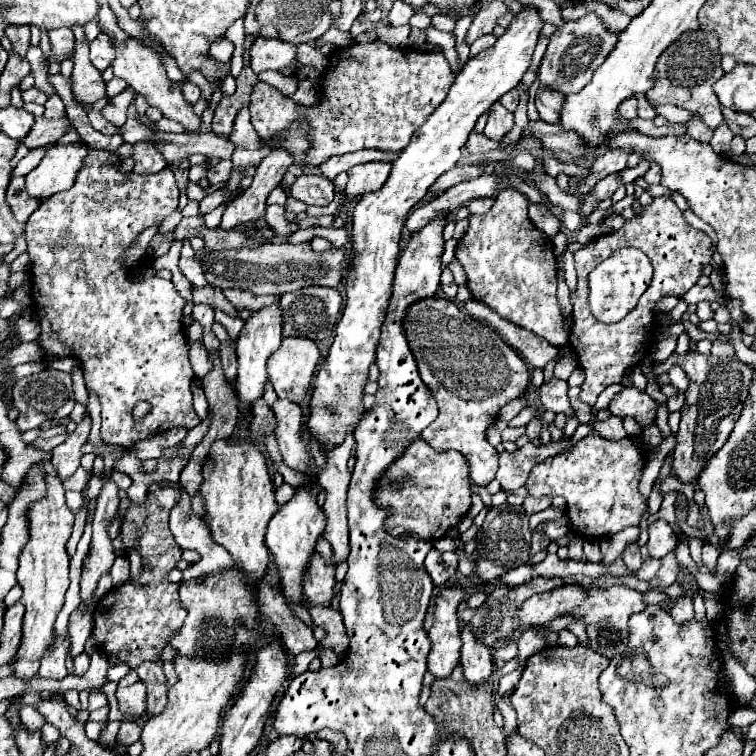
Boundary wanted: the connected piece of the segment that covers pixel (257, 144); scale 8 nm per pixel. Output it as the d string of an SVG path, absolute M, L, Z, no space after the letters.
M244 106L234 122L234 130L230 134L230 140L236 144L236 152L232 156L234 166L248 166L258 164L266 154L270 154L274 148L260 142L254 126L250 124L248 106Z

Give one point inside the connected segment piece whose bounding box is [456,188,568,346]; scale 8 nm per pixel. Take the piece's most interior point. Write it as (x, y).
(510, 265)

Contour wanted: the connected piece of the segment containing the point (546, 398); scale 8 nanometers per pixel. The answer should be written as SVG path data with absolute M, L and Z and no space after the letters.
M556 376L550 382L544 382L540 386L540 404L544 406L544 410L552 410L552 412L564 412L566 416L574 416L574 410L570 408L568 402L568 384L564 380L558 380Z

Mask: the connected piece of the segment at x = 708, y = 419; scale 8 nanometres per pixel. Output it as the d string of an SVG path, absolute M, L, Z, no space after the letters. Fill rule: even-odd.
M686 352L682 356L672 354L670 358L654 367L654 375L658 384L658 377L664 372L669 372L673 364L680 364L690 378L690 384L684 392L686 402L682 408L680 428L676 432L674 470L676 470L680 482L692 484L696 480L696 476L700 474L700 470L704 468L704 464L708 462L708 458L714 452L718 452L724 446L724 442L728 440L728 436L742 412L742 404L746 400L746 378L752 378L754 372L738 360L720 364L716 360L716 356L712 356L712 354L702 356L698 352Z

